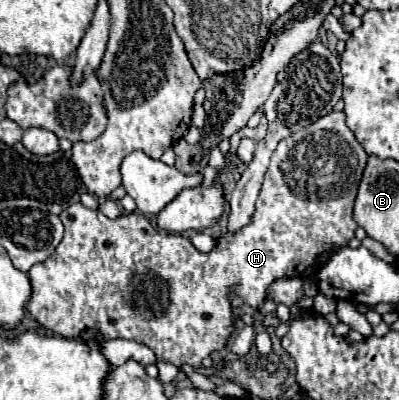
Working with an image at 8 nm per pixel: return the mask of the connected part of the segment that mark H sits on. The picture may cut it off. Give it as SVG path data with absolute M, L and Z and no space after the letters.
M329 112L327 116L319 118L317 122L309 124L309 128L301 128L299 132L291 134L289 138L281 140L275 154L271 156L271 164L269 164L269 170L265 172L265 180L263 180L263 186L261 186L261 192L259 192L259 200L255 204L255 216L253 216L253 222L249 226L245 226L239 234L225 234L223 238L217 240L217 246L209 252L209 254L201 254L195 250L195 246L191 244L189 238L181 236L181 234L171 234L171 232L165 232L165 230L159 230L155 228L141 212L131 212L131 214L123 214L119 216L117 220L109 220L101 210L89 210L85 208L83 204L73 204L69 206L67 210L61 212L61 222L65 226L65 236L61 240L61 244L57 246L57 250L53 252L53 256L49 256L45 262L41 264L35 264L31 270L29 270L29 280L31 280L31 302L27 302L27 310L31 312L31 316L45 328L53 330L55 334L59 336L65 336L65 338L79 338L79 334L85 330L85 328L97 328L101 330L103 338L105 340L113 340L113 338L127 338L127 340L135 340L135 342L141 342L145 346L149 346L157 358L165 360L165 362L171 362L175 366L181 366L183 362L185 364L191 364L193 368L201 368L203 366L203 360L213 352L213 350L219 350L225 346L231 330L233 330L233 316L231 316L231 304L229 304L229 298L227 298L227 292L231 290L233 294L241 296L241 300L247 303L251 307L258 309L261 304L265 302L265 292L269 288L269 284L277 278L293 278L293 270L295 270L295 276L299 276L305 268L309 268L315 258L323 252L333 252L337 248L345 248L349 244L351 238L355 238L355 220L353 220L353 200L357 196L357 188L359 188L359 182L361 182L361 174L365 170L365 164L367 164L367 154L365 150L361 148L361 144L355 140L353 132L347 128L345 124L345 114L343 112Z

